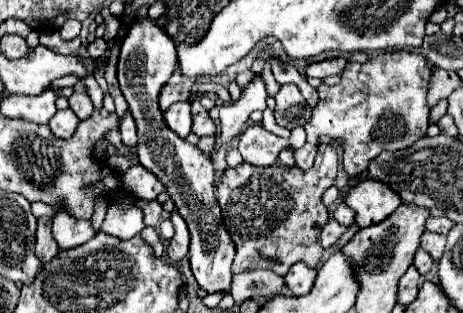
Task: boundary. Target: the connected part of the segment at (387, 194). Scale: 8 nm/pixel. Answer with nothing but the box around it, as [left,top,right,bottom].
[344,180,400,228]

